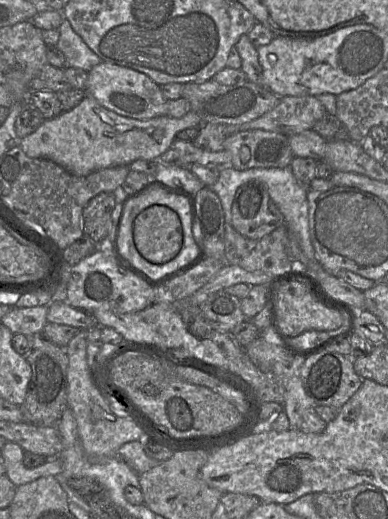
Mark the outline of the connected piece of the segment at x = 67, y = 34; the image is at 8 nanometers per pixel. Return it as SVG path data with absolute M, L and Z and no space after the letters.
M63 19L58 31L60 35L55 47L63 53L66 68L79 68L88 72L102 62L82 38L75 33L68 20Z

